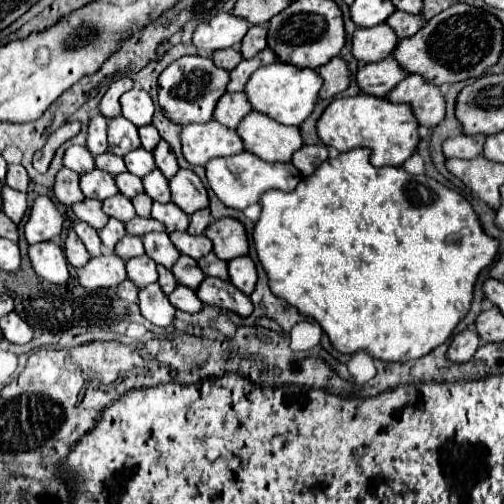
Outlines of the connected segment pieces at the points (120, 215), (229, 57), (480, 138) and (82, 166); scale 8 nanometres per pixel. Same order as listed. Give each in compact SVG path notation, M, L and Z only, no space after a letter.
M121 193L109 197L103 201L103 213L107 217L113 217L113 219L119 219L123 223L127 223L129 219L135 217L135 209L131 205L131 201L127 197L123 197Z
M225 49L225 51L215 51L211 55L211 61L217 65L217 67L223 67L225 71L231 71L239 61L241 61L241 53L237 49Z
M457 135L453 139L443 141L443 155L447 159L457 157L457 159L475 159L481 155L483 151L483 143L485 143L485 135L477 135L477 137L469 137L469 135Z
M73 145L65 151L63 155L63 165L71 171L77 171L79 175L87 173L87 171L93 171L95 169L95 163L93 163L93 157L89 155L87 147L79 147L79 145Z

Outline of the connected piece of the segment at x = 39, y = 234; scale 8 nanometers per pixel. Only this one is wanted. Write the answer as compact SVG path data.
M37 197L29 221L25 223L25 239L29 245L41 243L41 241L55 241L61 235L63 217L57 211L55 203L49 197Z

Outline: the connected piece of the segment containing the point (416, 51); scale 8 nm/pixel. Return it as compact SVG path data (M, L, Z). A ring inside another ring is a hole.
M457 3L429 19L413 37L401 39L391 55L407 73L417 73L423 79L429 79L429 83L443 85L481 77L487 67L497 63L501 55L501 39L501 23L491 13L469 7L467 3Z

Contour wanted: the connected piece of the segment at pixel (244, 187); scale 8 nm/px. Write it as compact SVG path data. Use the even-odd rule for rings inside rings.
M243 151L239 155L231 155L231 157L211 159L205 165L205 173L207 173L207 183L213 189L213 193L217 195L217 199L225 207L231 207L231 209L237 209L237 211L243 211L245 207L257 203L261 193L265 193L269 189L293 191L295 185L299 183L299 171L295 171L291 165L265 163L265 161L257 159L255 155L251 155L247 151Z

